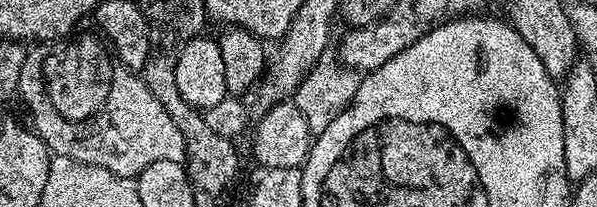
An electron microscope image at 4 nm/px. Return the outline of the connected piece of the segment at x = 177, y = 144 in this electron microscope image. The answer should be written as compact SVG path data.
M93 30L81 31L60 39L39 42L26 52L26 60L20 69L17 94L26 101L33 130L54 155L72 157L84 165L108 169L125 179L134 179L156 161L185 164L184 137L180 129L176 129L176 121L168 117L164 105L152 97L141 74L126 67L101 34Z

